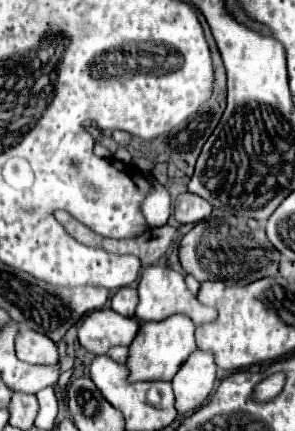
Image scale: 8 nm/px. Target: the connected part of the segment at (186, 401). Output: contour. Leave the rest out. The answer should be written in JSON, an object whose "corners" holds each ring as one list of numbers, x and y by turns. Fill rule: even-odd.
{"corners":[[201,349,191,353,191,357,173,377,175,409,179,415,189,415,207,401,215,385,215,373,217,365,211,353,205,353]]}

